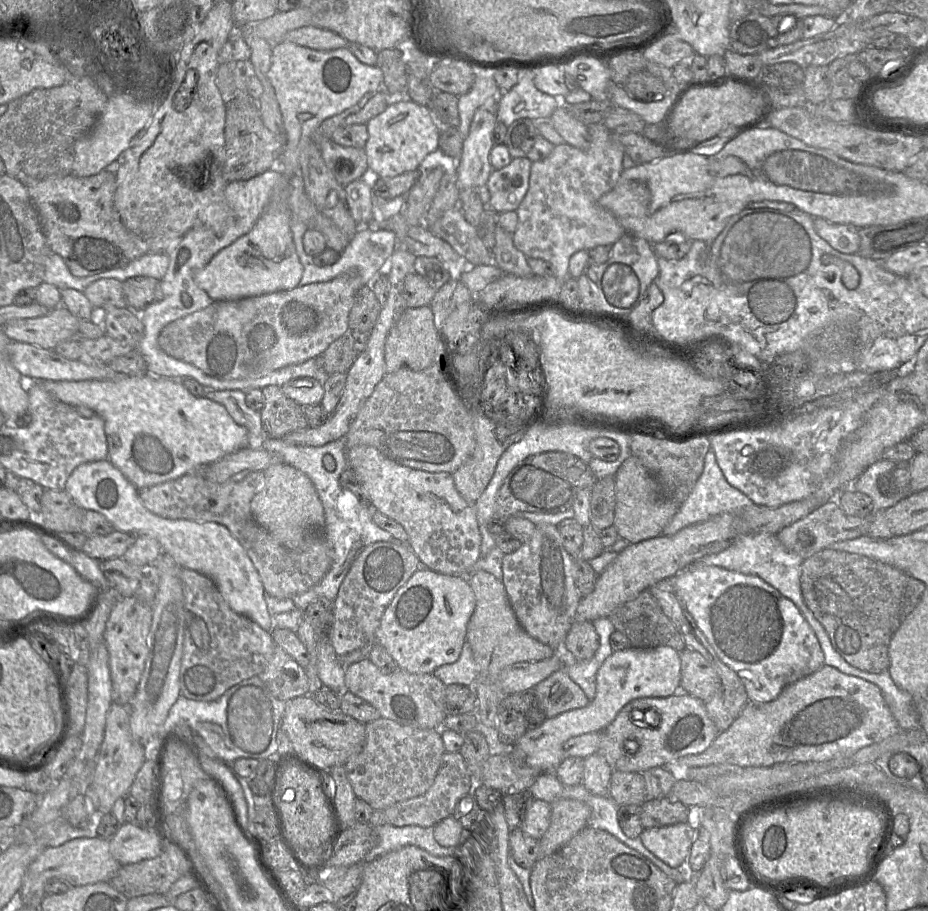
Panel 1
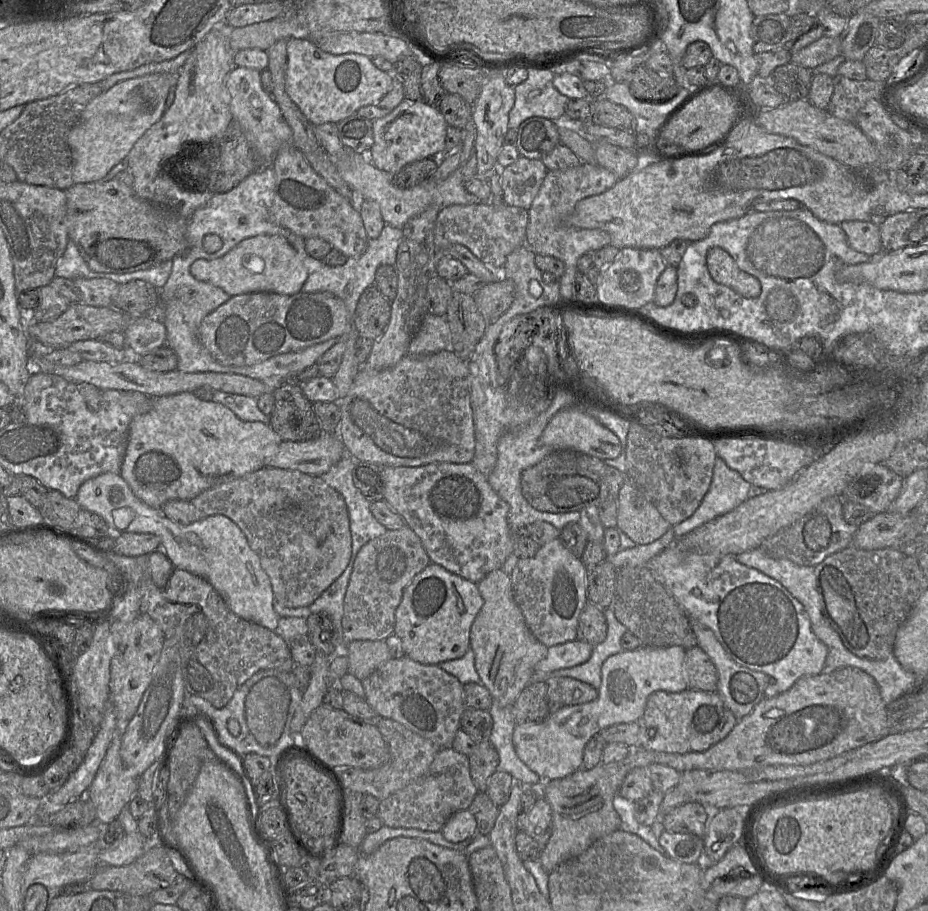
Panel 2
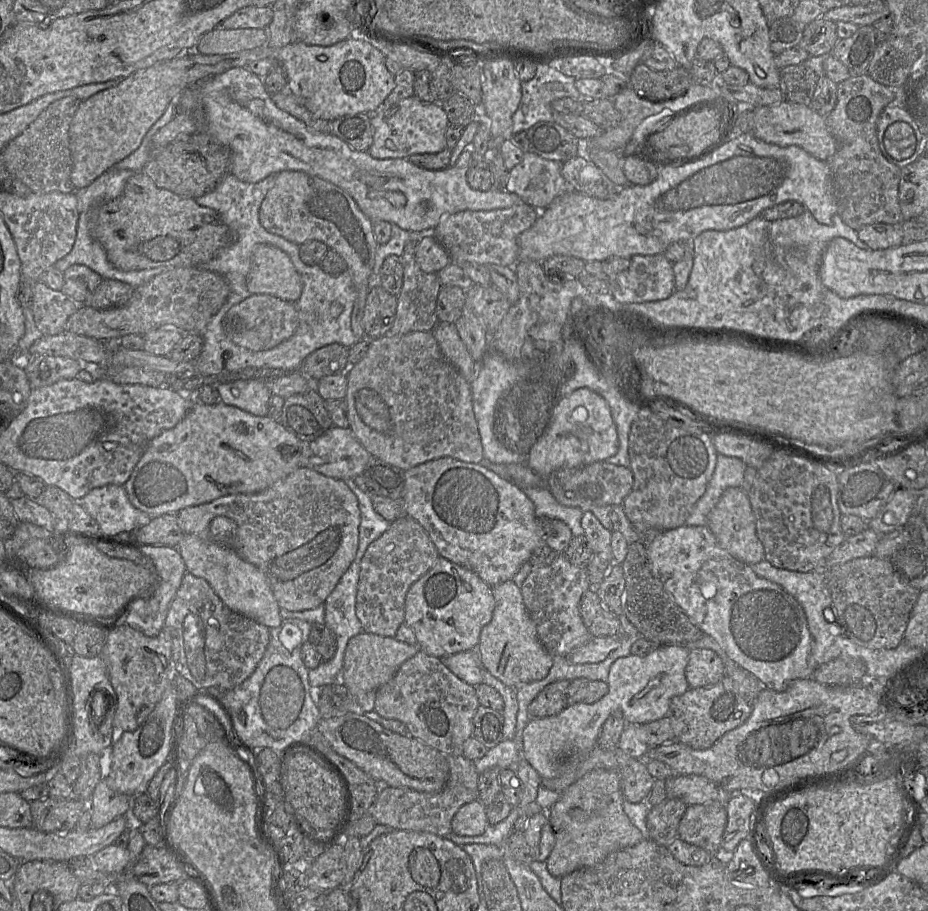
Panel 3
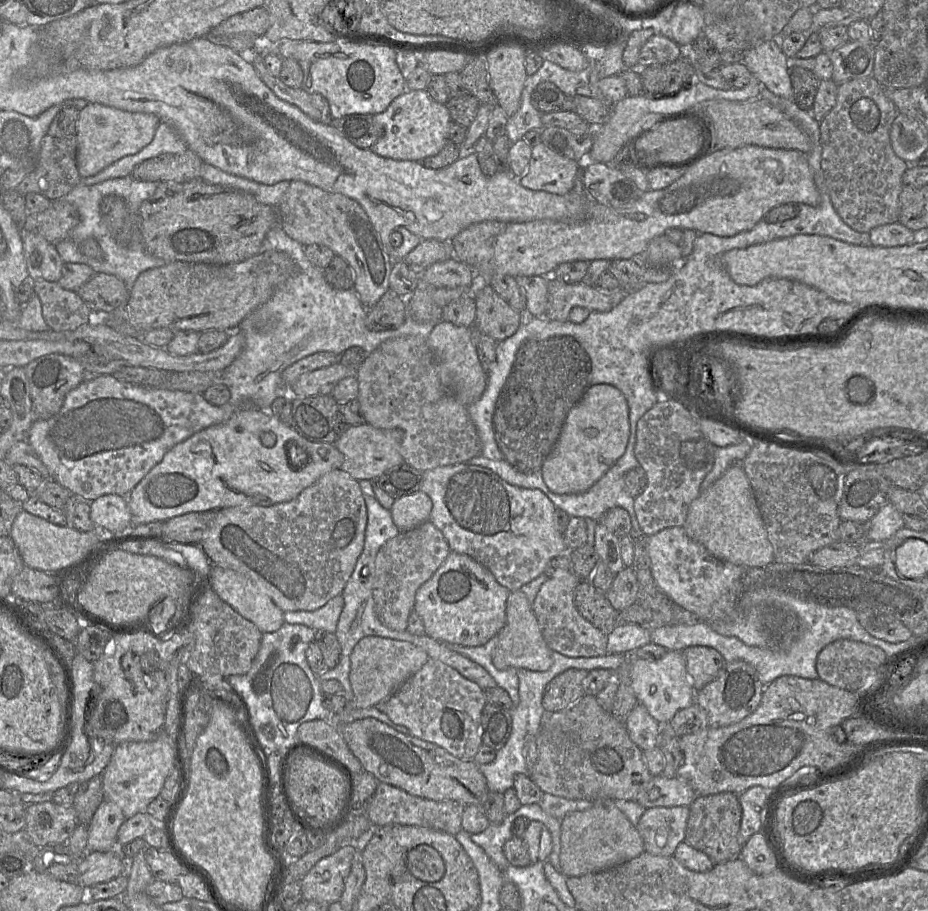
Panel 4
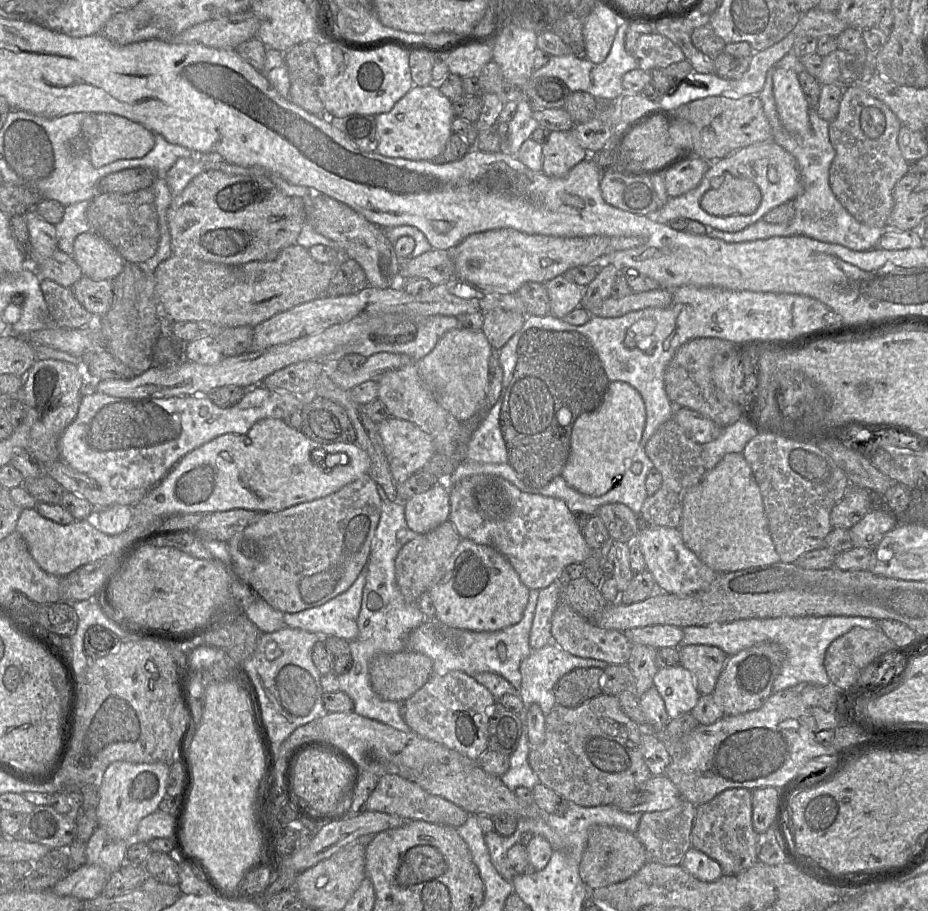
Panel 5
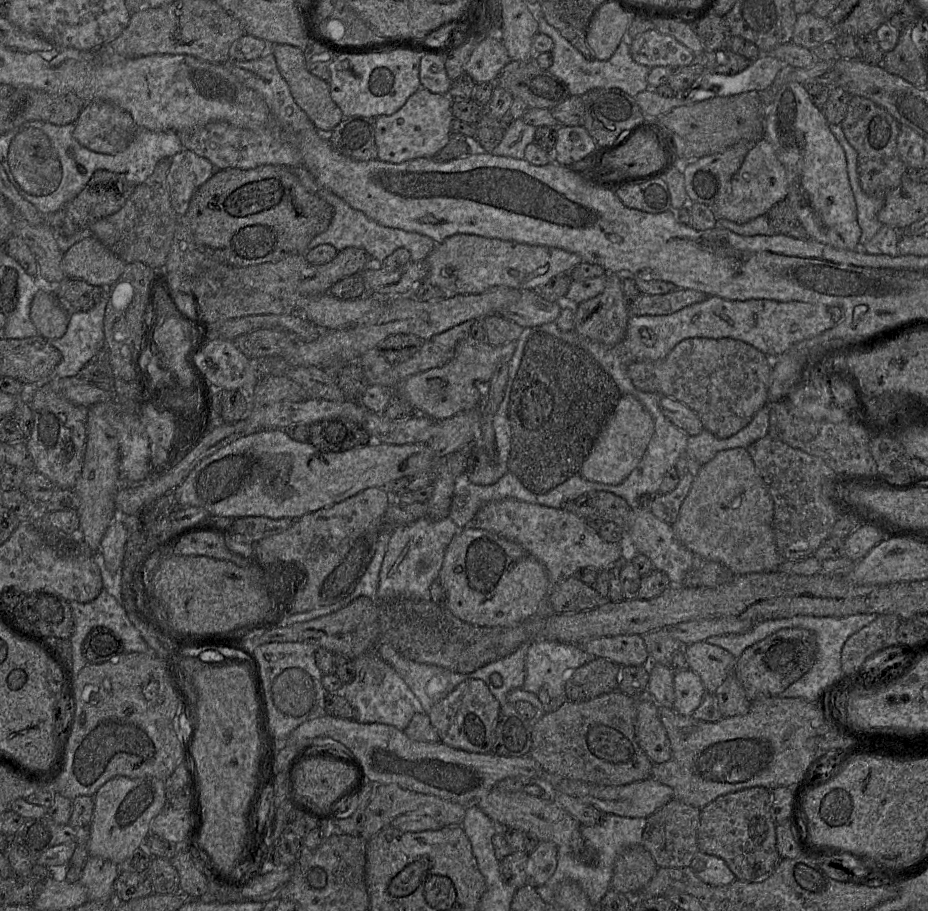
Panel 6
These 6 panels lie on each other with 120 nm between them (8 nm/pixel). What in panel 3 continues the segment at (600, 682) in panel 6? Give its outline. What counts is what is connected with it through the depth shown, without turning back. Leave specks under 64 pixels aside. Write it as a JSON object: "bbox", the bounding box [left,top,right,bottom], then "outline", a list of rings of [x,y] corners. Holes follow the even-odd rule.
{"bbox":[528,680,568,718],"outline":[[[559,680],[545,686],[528,706],[533,718],[546,718],[561,712],[567,705],[568,680]]]}

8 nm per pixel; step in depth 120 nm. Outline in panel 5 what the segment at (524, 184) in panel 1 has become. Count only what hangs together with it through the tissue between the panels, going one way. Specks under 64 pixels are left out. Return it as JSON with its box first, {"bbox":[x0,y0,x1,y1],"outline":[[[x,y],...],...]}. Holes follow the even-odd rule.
{"bbox":[541,130,589,178],"outline":[[[572,130],[551,131],[548,140],[542,145],[541,171],[549,177],[560,178],[589,155]]]}

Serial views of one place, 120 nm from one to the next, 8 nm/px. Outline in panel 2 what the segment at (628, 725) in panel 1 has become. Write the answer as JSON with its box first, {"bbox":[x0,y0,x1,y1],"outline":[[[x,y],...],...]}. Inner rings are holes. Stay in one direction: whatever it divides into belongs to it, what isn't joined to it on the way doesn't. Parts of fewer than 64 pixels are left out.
{"bbox":[637,691,738,754],"outline":[[[656,691],[648,697],[644,714],[637,721],[646,728],[646,741],[640,748],[679,754],[703,752],[723,740],[738,721],[717,692]]]}

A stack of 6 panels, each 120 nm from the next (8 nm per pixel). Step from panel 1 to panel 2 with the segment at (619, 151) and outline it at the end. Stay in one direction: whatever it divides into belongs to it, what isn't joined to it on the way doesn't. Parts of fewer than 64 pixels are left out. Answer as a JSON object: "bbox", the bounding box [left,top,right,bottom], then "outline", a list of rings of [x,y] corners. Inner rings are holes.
{"bbox":[525,162,619,297],"outline":[[[582,162],[565,170],[548,171],[544,181],[528,209],[525,245],[536,254],[553,256],[563,261],[565,270],[559,279],[561,297],[573,297],[573,284],[578,273],[577,261],[585,253],[610,245],[610,235],[601,229],[583,229],[566,226],[564,219],[570,215],[577,202],[610,189],[619,180],[612,171],[598,165]]]}

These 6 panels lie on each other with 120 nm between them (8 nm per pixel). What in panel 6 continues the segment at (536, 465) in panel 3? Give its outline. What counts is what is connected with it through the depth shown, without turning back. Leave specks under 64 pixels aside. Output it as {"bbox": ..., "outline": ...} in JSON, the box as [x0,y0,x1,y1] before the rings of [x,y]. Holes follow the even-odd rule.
{"bbox":[579,394,654,485],"outline":[[[622,394],[579,474],[588,481],[617,485],[623,482],[643,457],[654,433],[654,422],[647,409],[632,395]]]}

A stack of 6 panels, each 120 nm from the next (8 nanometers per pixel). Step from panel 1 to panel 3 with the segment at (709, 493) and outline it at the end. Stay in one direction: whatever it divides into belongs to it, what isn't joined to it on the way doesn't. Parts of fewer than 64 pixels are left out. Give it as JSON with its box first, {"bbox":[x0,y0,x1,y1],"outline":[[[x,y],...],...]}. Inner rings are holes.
{"bbox":[685,453,747,526],"outline":[[[718,453],[714,473],[685,524],[688,526],[707,526],[708,516],[722,494],[728,488],[743,488],[746,467],[747,465],[741,459]]]}

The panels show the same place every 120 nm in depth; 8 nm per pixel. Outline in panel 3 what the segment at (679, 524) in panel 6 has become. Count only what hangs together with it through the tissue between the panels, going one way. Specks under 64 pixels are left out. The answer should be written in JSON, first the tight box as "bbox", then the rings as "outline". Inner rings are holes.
{"bbox":[707,487,765,565],"outline":[[[742,487],[728,488],[710,512],[707,527],[718,545],[731,556],[748,565],[765,559],[764,547],[756,532],[756,520],[746,491]]]}

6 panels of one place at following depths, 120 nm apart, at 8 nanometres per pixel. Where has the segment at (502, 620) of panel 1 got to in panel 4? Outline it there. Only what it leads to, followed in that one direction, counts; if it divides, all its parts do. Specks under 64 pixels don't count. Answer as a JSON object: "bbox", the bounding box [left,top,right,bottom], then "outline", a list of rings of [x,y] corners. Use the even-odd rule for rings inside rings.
{"bbox":[492,590,553,672],"outline":[[[522,590],[510,591],[506,604],[506,624],[497,637],[499,641],[493,652],[492,661],[499,670],[513,667],[544,672],[553,665],[552,650],[545,642],[531,604]]]}

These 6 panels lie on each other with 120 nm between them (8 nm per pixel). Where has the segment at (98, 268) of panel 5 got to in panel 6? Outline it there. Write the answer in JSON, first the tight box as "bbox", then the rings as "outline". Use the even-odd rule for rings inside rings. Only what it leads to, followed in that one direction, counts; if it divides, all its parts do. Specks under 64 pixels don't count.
{"bbox":[62,235,126,287],"outline":[[[90,235],[70,247],[62,257],[66,278],[76,278],[99,287],[109,287],[124,272],[126,263],[95,236]]]}

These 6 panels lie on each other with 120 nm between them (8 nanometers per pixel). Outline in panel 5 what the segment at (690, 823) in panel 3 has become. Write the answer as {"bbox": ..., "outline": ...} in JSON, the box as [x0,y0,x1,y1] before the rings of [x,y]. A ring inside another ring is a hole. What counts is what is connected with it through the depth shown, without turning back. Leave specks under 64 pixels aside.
{"bbox":[691,788,760,875],"outline":[[[747,788],[727,789],[711,801],[696,807],[691,830],[692,847],[717,861],[723,875],[739,874],[759,861],[760,834],[752,825],[752,791]]]}

